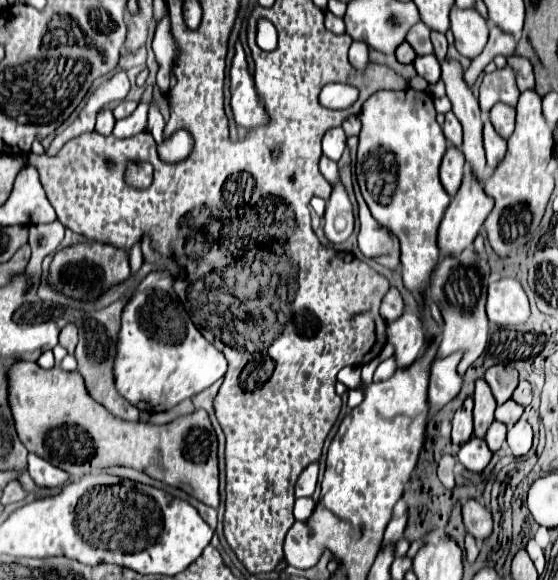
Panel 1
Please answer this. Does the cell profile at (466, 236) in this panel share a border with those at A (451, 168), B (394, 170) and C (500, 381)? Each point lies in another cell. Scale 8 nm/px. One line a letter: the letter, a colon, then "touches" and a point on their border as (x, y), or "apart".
A: touches (460, 183)
B: touches (439, 226)
C: apart

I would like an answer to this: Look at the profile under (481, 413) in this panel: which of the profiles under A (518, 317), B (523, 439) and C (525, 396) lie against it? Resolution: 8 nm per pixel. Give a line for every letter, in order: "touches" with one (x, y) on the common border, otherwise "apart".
A: apart
B: apart
C: apart

